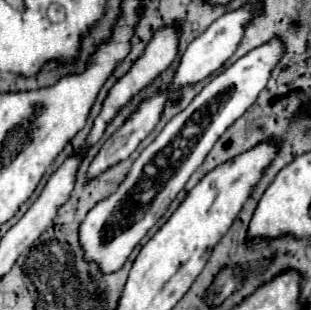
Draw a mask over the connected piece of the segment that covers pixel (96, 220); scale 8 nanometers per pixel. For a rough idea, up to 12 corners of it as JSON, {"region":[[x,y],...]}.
{"region":[[284,41],[242,55],[172,117],[80,225],[118,271],[256,101]]}

